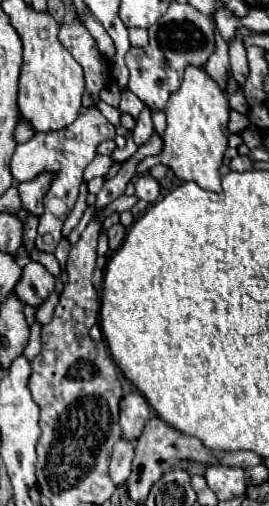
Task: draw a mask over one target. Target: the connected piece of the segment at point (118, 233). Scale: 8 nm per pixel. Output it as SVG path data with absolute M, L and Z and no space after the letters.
M116 224L116 226L112 226L112 228L108 230L108 246L110 246L110 250L116 250L116 248L120 248L120 244L122 244L124 236L126 236L126 228L124 228L122 224Z

